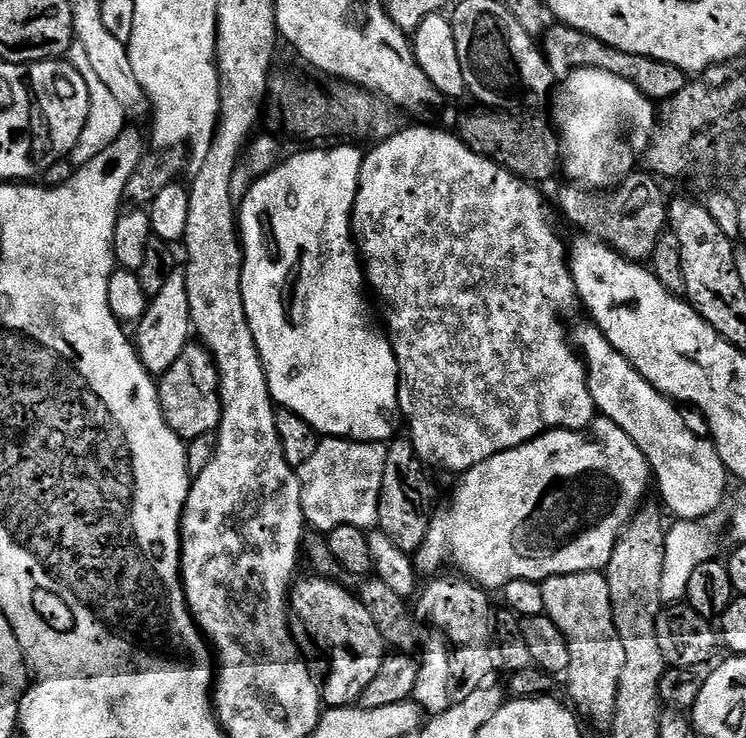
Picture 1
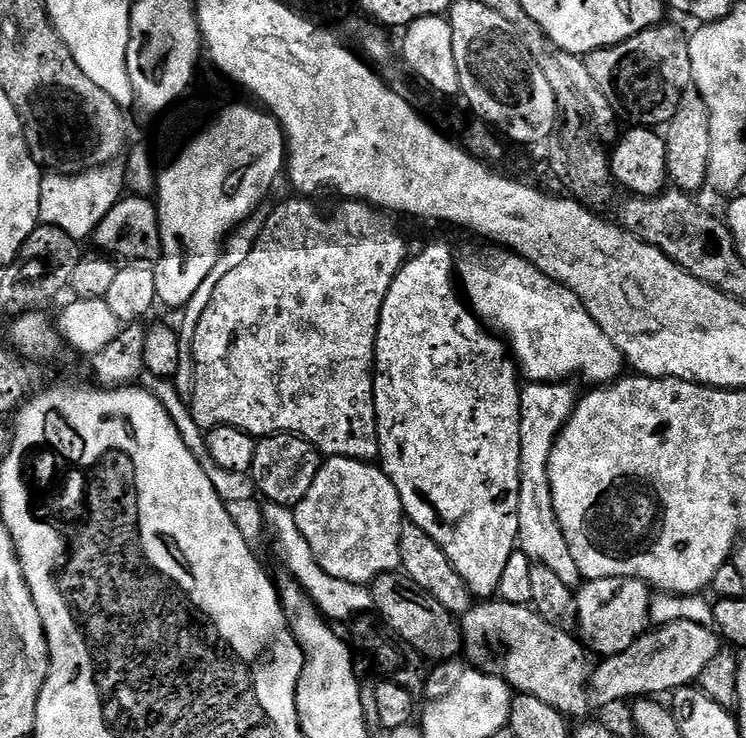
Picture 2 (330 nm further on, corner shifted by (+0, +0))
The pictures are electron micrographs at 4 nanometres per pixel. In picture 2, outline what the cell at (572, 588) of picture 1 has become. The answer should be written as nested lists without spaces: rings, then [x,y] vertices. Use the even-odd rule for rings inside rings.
[[[568,382],[555,384],[525,383],[520,389],[520,485],[518,486],[518,548],[532,562],[544,564],[546,570],[554,570],[558,578],[575,589],[582,577],[578,570],[578,562],[574,562],[574,554],[570,554],[570,546],[566,546],[566,538],[556,517],[552,505],[552,483],[548,467],[550,466],[550,450],[554,450],[554,442],[560,437],[560,431],[572,416],[576,408],[578,392]]]

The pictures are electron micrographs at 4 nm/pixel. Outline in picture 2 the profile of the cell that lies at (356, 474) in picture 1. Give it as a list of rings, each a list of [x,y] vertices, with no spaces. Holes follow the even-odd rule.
[[[341,456],[325,459],[314,486],[294,511],[302,538],[330,578],[368,586],[382,574],[400,568],[400,528],[406,517],[398,490],[383,467]]]

